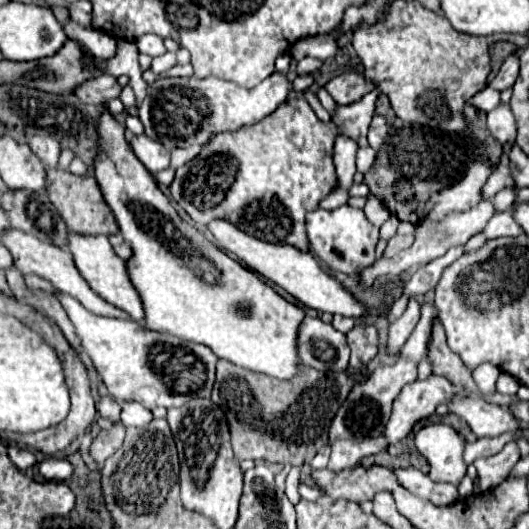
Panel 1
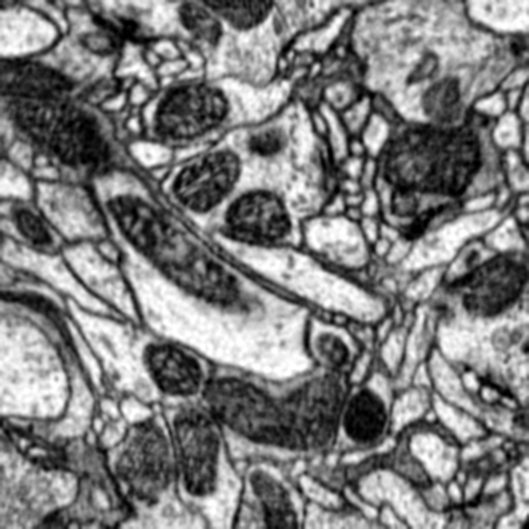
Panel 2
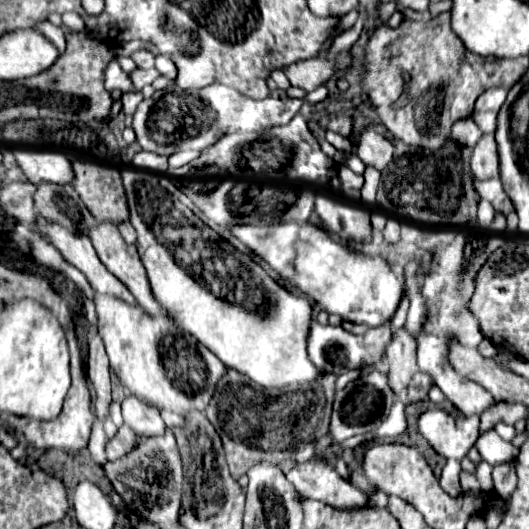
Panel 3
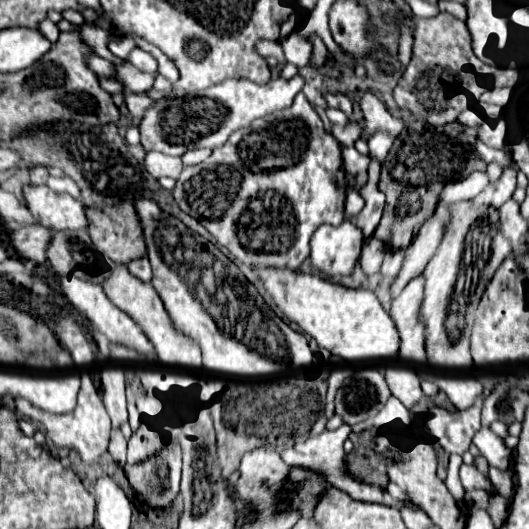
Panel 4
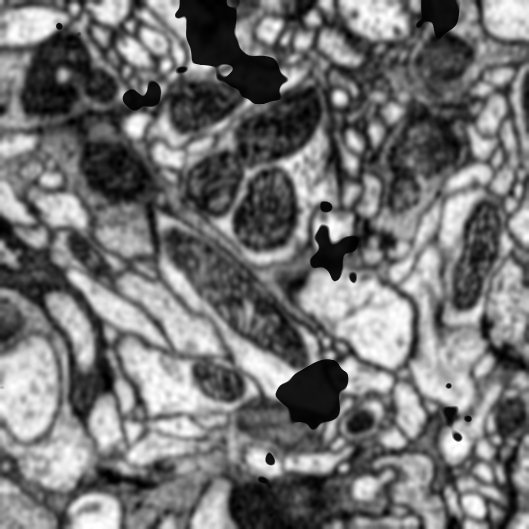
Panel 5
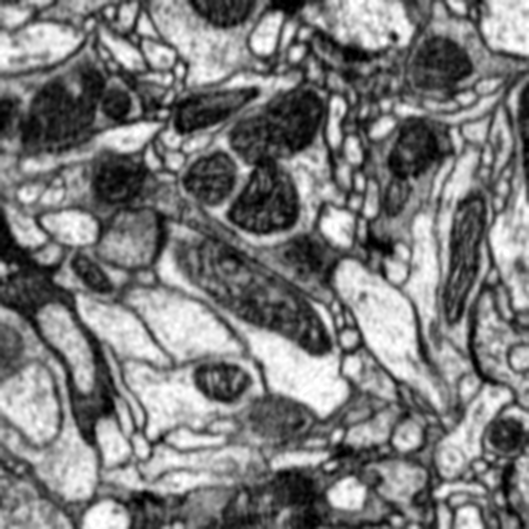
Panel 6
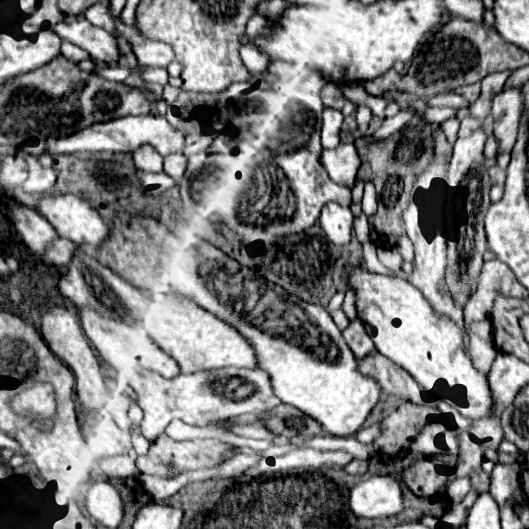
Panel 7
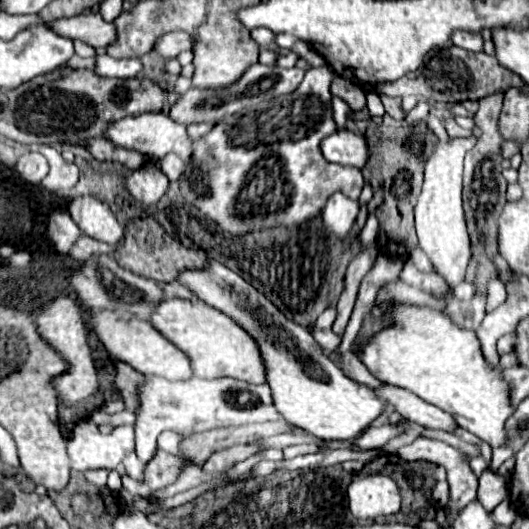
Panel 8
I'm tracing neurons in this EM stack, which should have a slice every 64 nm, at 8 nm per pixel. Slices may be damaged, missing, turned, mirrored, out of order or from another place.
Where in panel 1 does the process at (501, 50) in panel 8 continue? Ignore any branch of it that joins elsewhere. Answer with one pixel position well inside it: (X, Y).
(480, 4)

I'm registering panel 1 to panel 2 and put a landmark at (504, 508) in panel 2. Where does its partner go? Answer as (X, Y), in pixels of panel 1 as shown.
(519, 504)

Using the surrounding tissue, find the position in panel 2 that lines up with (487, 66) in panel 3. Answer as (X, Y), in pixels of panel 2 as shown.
(512, 52)

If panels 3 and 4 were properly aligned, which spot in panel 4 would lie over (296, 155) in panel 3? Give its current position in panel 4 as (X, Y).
(302, 142)

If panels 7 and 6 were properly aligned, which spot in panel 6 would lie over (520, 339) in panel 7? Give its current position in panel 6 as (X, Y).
(507, 365)

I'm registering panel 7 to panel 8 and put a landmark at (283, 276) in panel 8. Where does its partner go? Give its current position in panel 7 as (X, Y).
(293, 267)

